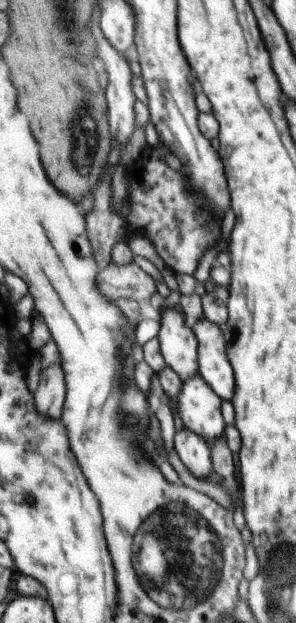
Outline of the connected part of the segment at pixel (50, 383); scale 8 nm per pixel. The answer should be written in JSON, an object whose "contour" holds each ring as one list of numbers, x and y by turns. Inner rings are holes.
{"contour":[[47,366,41,372,41,382,39,382,39,390,35,394,35,402,39,412,43,412,43,416,55,418,59,420,63,414,63,404,65,404,65,372,61,366]]}

